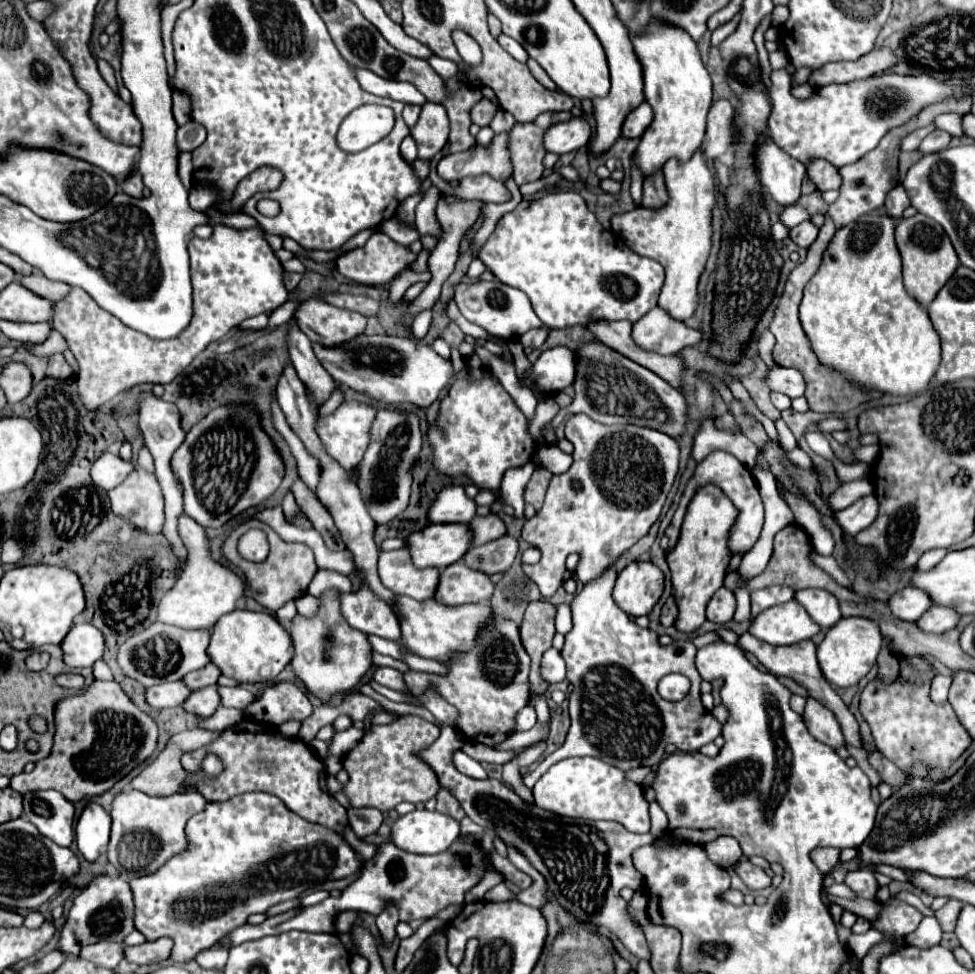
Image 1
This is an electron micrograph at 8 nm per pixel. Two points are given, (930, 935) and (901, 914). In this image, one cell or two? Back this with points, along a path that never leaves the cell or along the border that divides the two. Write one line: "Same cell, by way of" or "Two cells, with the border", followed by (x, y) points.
Two cells, with the border (903, 940), (910, 933), (913, 933), (919, 926), (921, 926), (921, 922), (925, 917)

